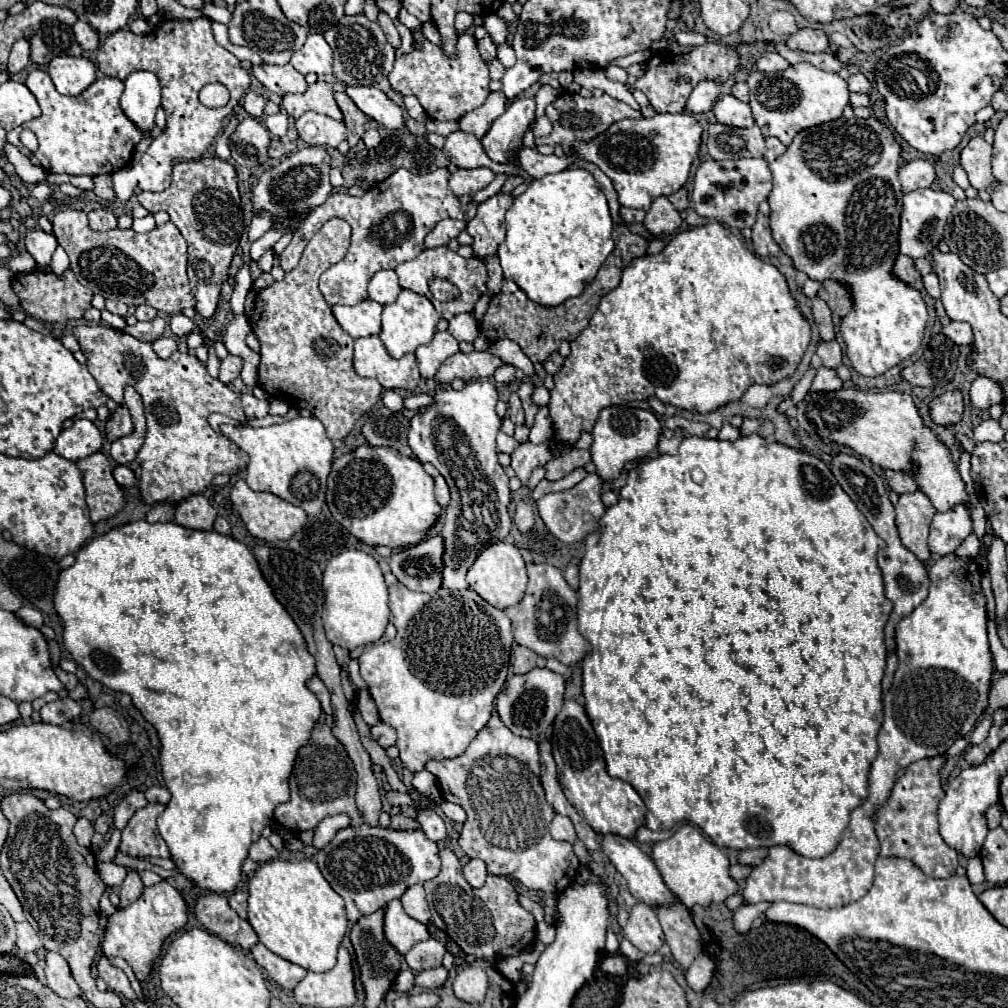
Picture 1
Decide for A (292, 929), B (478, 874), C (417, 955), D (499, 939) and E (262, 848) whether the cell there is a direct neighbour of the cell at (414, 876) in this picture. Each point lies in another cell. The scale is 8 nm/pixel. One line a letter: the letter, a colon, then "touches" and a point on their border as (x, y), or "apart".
A: touches (333, 889)
B: apart
C: apart
D: touches (440, 866)
E: apart

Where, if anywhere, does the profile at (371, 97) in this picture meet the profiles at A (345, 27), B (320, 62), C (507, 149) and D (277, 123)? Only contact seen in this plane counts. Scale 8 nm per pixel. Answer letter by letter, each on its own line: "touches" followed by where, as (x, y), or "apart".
A: touches (361, 85)
B: apart
C: apart
D: apart

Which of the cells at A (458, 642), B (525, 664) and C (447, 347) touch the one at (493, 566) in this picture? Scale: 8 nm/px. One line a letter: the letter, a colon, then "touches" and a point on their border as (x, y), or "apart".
A: touches (485, 599)
B: apart
C: apart

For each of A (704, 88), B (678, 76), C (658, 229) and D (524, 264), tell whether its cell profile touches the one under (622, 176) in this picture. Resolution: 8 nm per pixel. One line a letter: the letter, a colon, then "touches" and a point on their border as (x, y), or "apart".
A: touches (690, 112)
B: touches (671, 113)
C: touches (654, 199)
D: touches (553, 173)

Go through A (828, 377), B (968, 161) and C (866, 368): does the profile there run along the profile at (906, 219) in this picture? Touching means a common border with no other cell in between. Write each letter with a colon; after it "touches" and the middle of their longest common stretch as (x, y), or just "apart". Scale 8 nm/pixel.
A: apart
B: apart
C: touches (899, 223)

